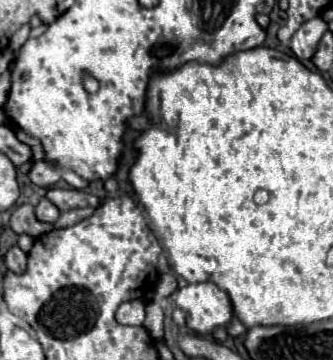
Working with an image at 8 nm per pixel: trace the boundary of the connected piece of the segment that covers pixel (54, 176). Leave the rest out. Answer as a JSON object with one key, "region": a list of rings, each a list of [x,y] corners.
{"region":[[[18,131],[16,135],[18,135],[18,139],[22,139],[24,143],[30,143],[30,147],[32,147],[32,151],[34,151],[34,167],[32,167],[32,171],[30,171],[32,183],[34,183],[34,185],[40,185],[40,187],[50,187],[50,185],[54,185],[54,183],[60,179],[60,175],[58,175],[52,167],[46,165],[46,161],[44,161],[44,151],[42,151],[38,139],[26,135],[24,131]]]}

